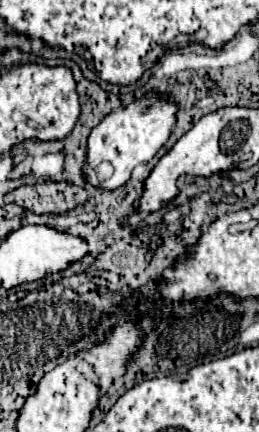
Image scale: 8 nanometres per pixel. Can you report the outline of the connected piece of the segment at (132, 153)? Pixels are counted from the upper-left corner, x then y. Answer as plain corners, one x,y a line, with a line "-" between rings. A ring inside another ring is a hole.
154,93
104,117
104,121
100,125
96,125
88,137
86,165
82,169
86,183
90,183
92,187
102,187
104,191
114,191
114,189
126,185
134,167
152,161
152,157
158,153
158,149
168,141
174,123
176,123
176,105
170,105
164,97
156,97
-
102,161
108,161
114,167
114,175
108,177
104,181
104,185
100,185
100,181
94,173
94,167
100,165

